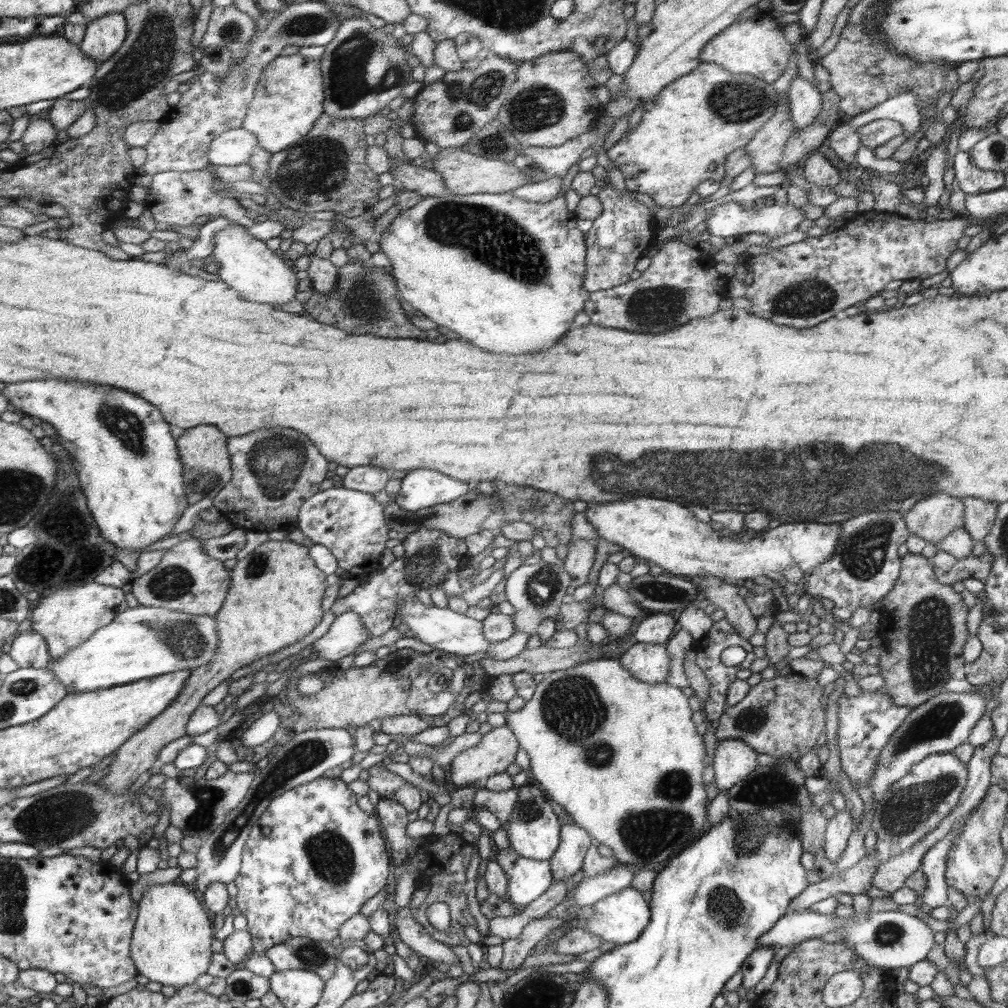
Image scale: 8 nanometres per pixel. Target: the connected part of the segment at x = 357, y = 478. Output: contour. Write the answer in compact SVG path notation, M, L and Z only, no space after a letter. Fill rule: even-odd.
M355 466L342 477L342 486L373 495L382 491L390 478L391 473L387 470L374 466Z

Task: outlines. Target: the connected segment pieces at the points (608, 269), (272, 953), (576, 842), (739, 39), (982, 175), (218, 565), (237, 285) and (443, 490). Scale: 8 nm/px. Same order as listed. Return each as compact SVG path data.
M612 184L602 188L597 198L603 204L603 214L594 220L587 232L588 256L586 286L590 292L608 291L630 280L630 274L636 270L636 260L642 258L642 252L652 246L654 228L652 212L646 204L640 204L630 190L618 190Z
M292 937L264 952L276 971L311 970L327 982L335 976L338 956L330 941Z
M576 823L564 824L560 848L556 849L555 856L550 860L555 882L564 880L571 883L572 876L578 870L583 870L586 854L592 844L593 839L584 828Z
M741 19L708 42L702 52L702 62L715 62L732 74L749 74L774 83L786 70L794 48L784 38L780 26L764 26L755 19Z
M958 151L952 164L956 175L955 183L966 195L988 193L1004 187L1005 173L980 170L969 152Z
M190 537L164 551L154 570L133 579L132 594L142 606L176 610L190 615L214 616L222 610L231 592L232 572L224 570L222 560L212 558L200 539Z
M229 223L228 227L216 231L212 256L213 261L220 265L217 273L219 281L238 291L244 299L282 309L282 305L292 301L296 294L296 274L292 268L280 256L268 250L263 239L248 233L241 224Z
M428 469L408 471L401 481L395 497L396 504L407 511L419 511L455 501L466 494L472 485Z

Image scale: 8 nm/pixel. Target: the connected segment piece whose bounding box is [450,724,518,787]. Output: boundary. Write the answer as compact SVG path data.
M492 727L476 746L456 756L450 764L450 776L459 787L481 784L488 777L506 772L516 752L518 742L511 727Z

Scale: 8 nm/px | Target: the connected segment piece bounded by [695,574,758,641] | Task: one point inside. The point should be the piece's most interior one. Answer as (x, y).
(724, 596)

